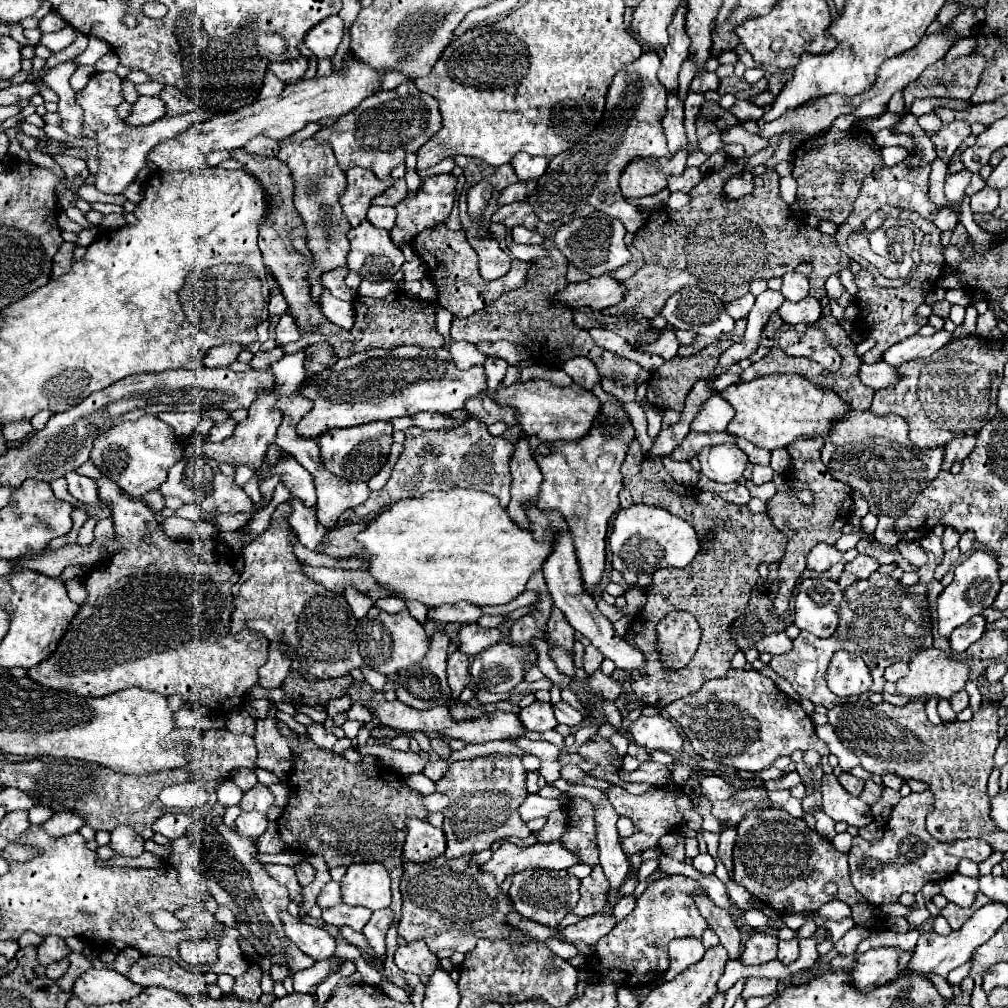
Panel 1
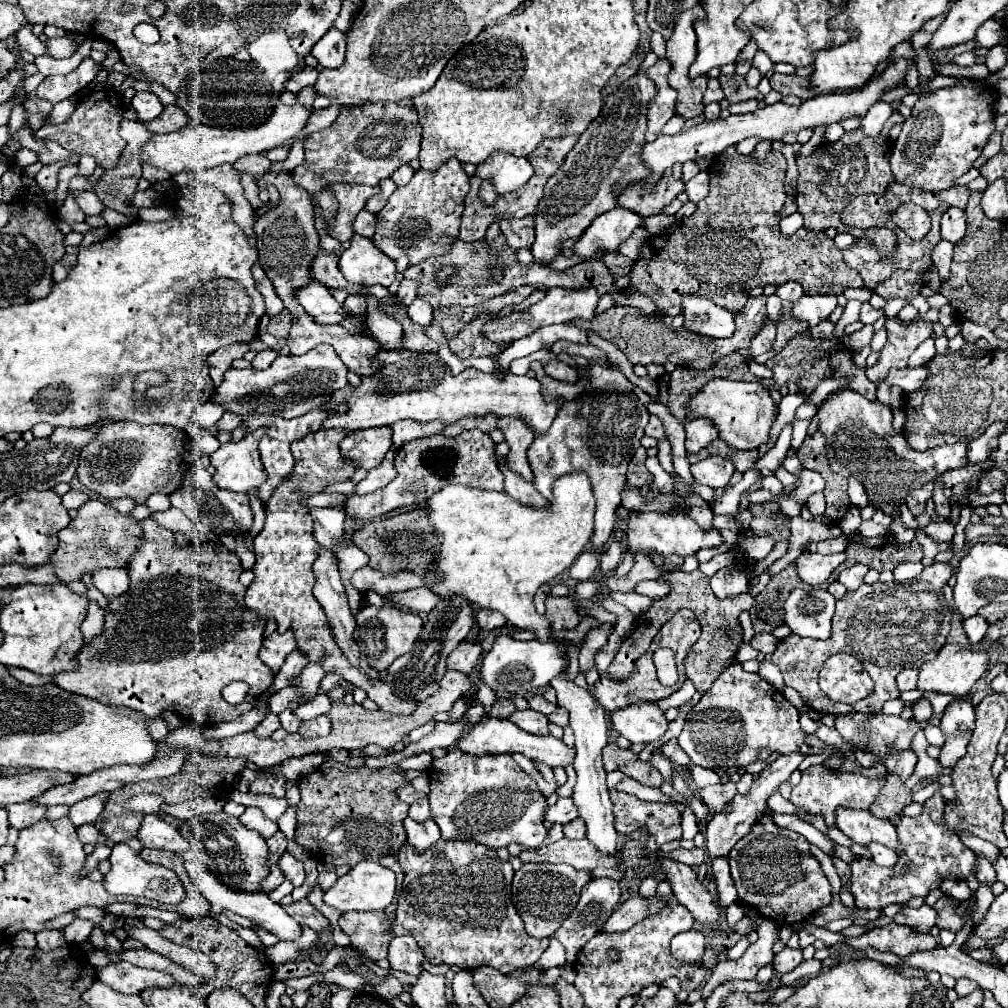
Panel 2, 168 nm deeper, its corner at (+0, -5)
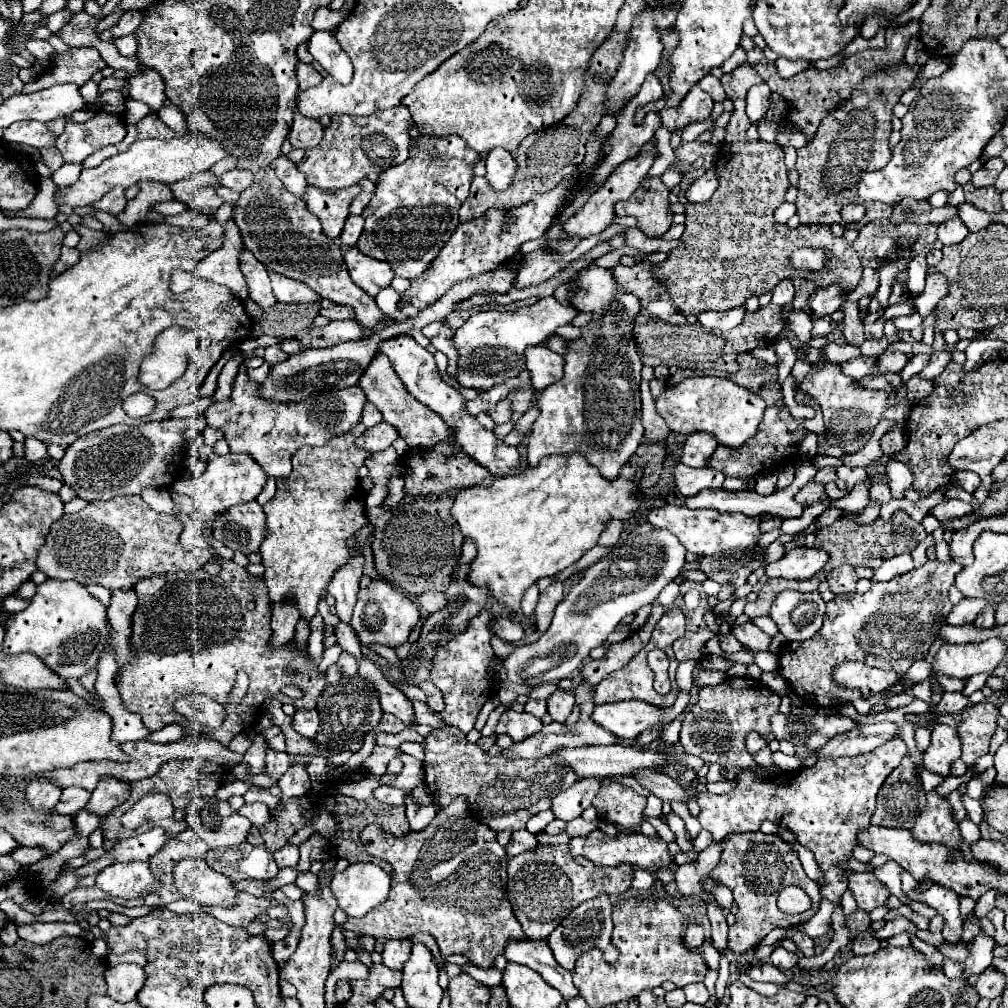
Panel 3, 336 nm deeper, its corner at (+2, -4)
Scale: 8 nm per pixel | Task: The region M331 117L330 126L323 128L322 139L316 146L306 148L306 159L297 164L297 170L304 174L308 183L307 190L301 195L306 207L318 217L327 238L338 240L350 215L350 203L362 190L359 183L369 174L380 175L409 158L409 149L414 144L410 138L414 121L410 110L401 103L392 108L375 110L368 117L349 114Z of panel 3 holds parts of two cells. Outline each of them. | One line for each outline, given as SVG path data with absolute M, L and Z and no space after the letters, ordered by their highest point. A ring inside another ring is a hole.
M403 104L392 108L375 110L368 117L353 117L349 114L331 116L330 126L323 128L323 136L316 146L306 148L306 159L297 164L308 186L335 192L359 184L369 174L382 174L384 170L398 166L409 158L413 143L410 129L414 121L410 110Z
M360 184L335 190L335 192L307 186L307 190L301 196L309 212L320 220L327 238L338 240L350 215L350 203L361 190Z

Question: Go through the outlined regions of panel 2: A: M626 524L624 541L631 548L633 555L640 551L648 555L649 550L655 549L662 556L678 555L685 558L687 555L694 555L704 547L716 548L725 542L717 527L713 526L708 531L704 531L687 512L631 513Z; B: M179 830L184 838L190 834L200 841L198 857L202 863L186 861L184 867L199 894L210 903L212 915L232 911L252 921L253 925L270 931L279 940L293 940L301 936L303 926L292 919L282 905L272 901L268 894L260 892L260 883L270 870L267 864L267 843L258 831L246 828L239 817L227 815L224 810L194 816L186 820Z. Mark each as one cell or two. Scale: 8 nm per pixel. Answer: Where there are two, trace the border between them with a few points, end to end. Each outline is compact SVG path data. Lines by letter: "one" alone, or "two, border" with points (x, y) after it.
A: one
B: two, border (203, 862), (220, 881), (235, 890), (259, 891)

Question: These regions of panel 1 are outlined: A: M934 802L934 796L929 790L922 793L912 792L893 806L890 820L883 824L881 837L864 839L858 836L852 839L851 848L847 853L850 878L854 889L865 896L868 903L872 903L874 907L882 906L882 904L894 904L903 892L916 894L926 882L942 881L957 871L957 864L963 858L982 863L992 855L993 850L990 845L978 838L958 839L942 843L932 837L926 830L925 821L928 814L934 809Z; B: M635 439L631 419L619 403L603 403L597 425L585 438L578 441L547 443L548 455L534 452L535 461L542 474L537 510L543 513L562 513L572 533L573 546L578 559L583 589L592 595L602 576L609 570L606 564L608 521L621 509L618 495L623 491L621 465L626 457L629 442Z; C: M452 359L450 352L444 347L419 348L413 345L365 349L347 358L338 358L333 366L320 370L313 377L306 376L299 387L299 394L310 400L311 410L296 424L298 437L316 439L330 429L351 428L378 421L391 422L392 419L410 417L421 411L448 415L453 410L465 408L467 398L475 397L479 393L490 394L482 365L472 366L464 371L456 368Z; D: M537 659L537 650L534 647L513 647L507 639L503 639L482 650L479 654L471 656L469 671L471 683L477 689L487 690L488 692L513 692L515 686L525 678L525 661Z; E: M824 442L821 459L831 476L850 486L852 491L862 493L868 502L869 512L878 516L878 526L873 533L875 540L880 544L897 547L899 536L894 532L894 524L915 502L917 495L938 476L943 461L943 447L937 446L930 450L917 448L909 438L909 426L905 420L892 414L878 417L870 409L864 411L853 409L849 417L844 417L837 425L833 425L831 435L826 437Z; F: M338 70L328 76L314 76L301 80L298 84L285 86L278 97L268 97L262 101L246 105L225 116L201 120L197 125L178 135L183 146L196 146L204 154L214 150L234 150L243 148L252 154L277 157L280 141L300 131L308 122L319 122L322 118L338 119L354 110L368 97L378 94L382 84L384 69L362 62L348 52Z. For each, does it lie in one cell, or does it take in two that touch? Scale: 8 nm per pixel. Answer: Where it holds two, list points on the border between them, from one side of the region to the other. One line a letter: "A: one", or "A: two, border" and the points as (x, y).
A: one
B: one
C: one
D: one
E: one
F: two, border (279, 141), (260, 133), (252, 137), (243, 146)

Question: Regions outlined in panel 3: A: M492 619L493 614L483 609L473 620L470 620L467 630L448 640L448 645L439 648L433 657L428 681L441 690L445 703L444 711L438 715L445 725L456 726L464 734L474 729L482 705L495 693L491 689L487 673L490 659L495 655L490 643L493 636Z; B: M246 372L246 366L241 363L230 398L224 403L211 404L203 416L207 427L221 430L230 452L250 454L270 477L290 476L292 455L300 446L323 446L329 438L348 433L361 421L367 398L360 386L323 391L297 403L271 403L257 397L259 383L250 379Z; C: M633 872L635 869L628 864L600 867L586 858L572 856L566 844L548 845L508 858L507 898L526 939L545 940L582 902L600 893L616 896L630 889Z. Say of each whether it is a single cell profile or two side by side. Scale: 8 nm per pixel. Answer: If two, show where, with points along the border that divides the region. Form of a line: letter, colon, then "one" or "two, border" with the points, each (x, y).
A: one
B: one
C: one

